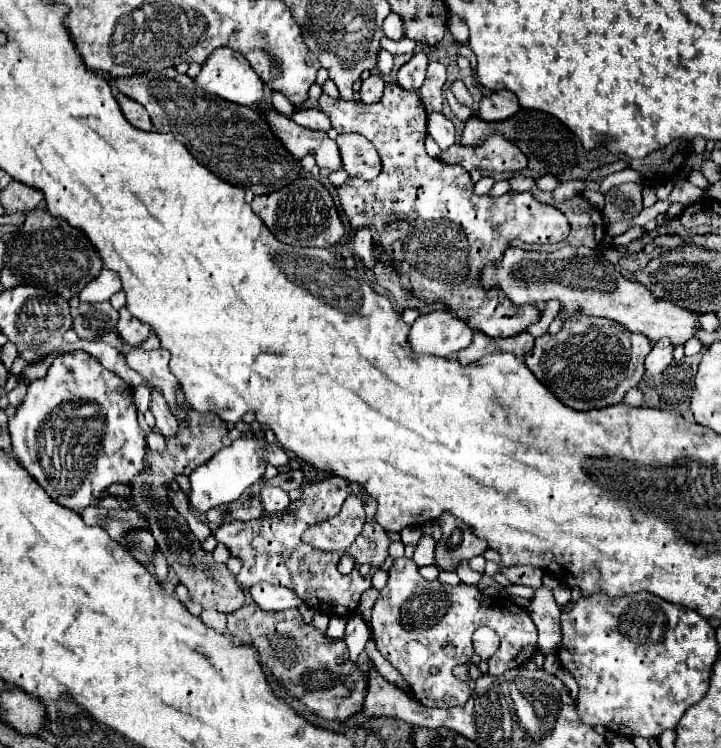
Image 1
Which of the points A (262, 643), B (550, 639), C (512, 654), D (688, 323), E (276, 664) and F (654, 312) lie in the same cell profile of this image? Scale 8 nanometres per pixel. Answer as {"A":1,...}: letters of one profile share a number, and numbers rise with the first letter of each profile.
{"A":1,"B":2,"C":3,"D":4,"E":1,"F":4}

